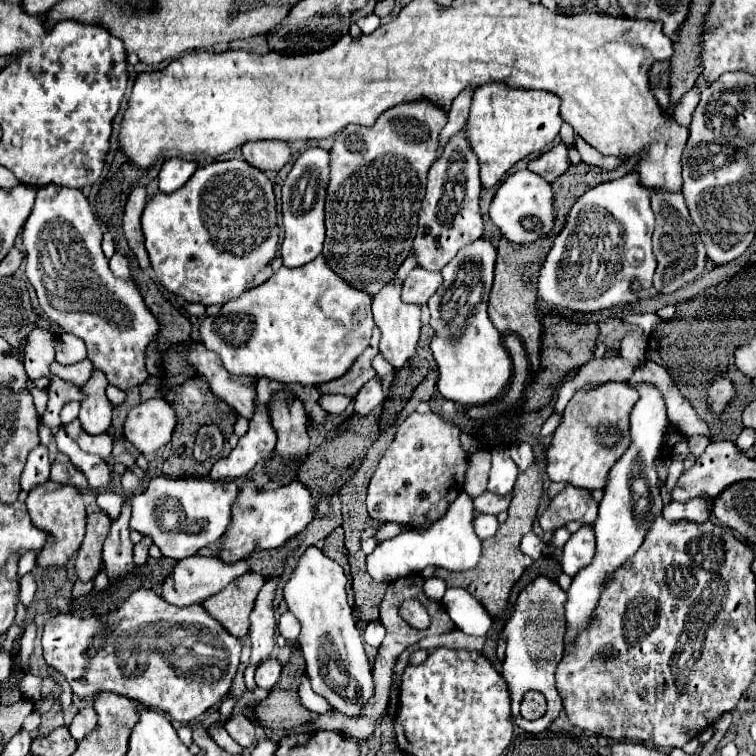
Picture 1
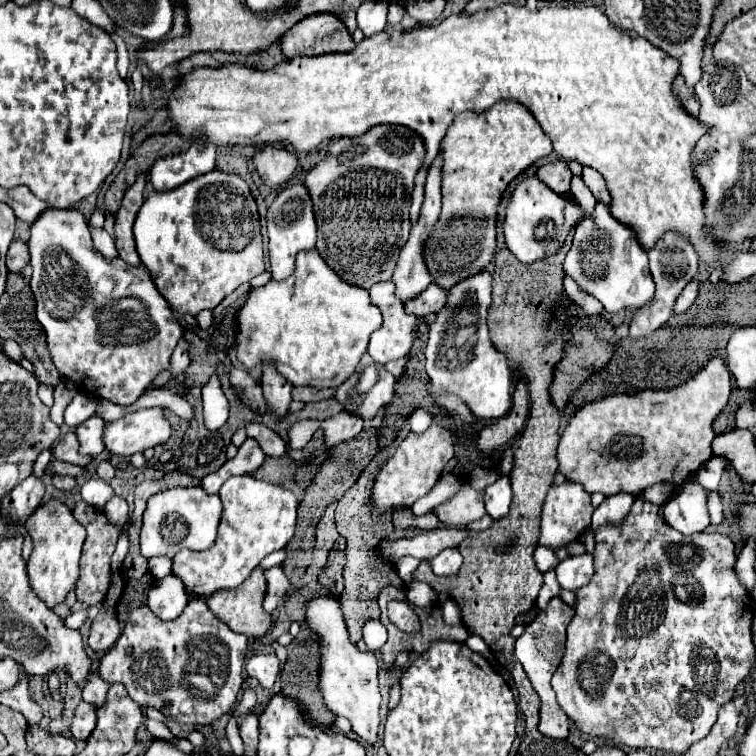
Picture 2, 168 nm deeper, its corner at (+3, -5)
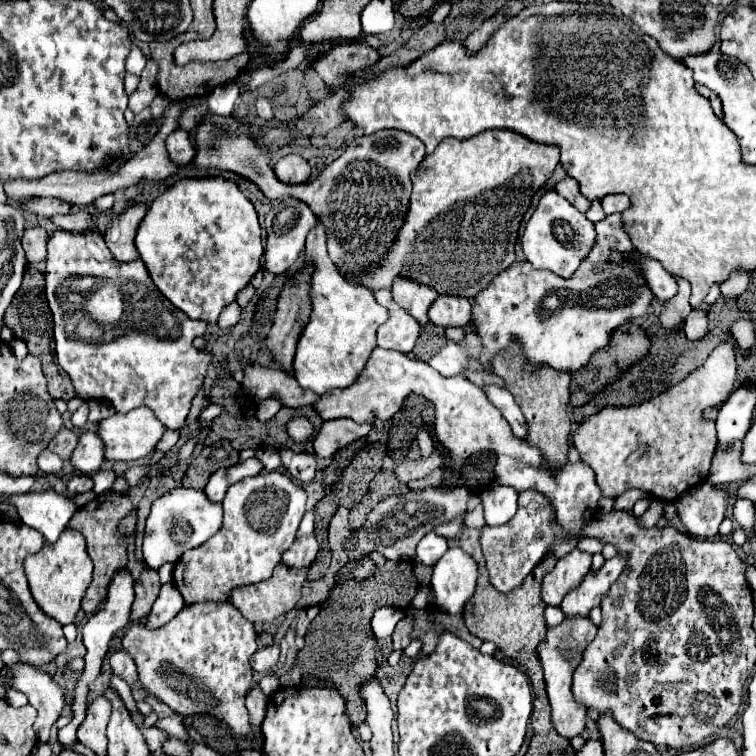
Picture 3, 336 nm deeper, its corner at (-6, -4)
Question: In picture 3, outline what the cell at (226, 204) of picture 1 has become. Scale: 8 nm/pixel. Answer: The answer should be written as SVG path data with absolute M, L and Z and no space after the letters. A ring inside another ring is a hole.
M182 178L170 186L148 208L134 244L158 290L190 318L204 322L216 322L222 308L234 302L236 294L250 284L252 276L260 270L264 254L262 232L254 206L234 182L222 178Z

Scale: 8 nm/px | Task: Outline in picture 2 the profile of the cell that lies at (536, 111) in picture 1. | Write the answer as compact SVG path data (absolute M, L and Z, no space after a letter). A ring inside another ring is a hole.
M501 101L487 109L485 113L461 113L453 125L449 127L447 135L441 141L443 149L443 209L439 223L435 225L427 245L425 245L425 261L431 271L431 277L437 285L445 291L451 289L457 281L483 271L491 257L495 255L495 217L497 217L497 203L501 193L507 185L529 165L537 159L547 157L553 151L549 137L545 137L543 129L537 125L537 119L525 105L519 101Z

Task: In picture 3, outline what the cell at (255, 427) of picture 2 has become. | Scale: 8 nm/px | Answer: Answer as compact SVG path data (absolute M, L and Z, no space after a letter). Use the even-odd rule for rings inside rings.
M282 448L280 450L280 458L282 458L282 468L296 478L302 484L308 484L314 480L316 476L316 458L314 454L306 454L306 452L292 452Z

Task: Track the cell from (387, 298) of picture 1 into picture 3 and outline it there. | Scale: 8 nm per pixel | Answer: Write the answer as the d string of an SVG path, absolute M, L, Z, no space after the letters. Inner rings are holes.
M376 290L374 298L380 306L388 308L390 314L388 320L378 328L378 346L402 354L412 352L420 336L420 324L394 302L390 290Z

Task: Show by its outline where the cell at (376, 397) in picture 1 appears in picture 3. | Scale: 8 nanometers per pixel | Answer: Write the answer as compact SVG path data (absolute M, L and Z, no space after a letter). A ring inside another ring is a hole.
M338 418L338 420L324 422L322 428L316 432L316 436L312 438L314 452L320 458L330 458L346 444L366 436L370 430L372 430L370 424L358 424L350 418Z

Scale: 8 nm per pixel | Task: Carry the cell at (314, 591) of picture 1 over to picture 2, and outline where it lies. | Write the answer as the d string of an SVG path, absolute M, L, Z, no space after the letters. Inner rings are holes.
M317 595L303 603L305 623L311 633L319 637L319 693L323 703L335 715L351 721L351 729L367 743L375 743L379 731L379 687L377 687L377 659L369 651L361 651L349 641L341 603L331 595Z

